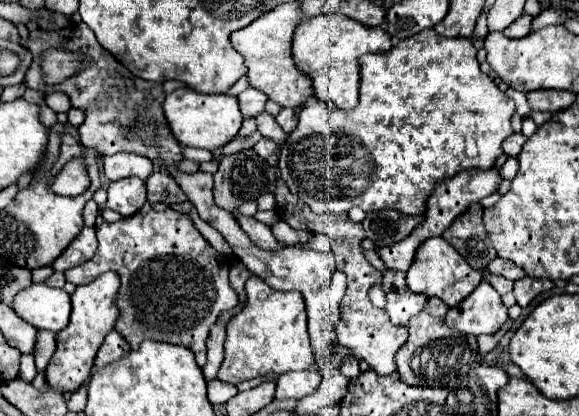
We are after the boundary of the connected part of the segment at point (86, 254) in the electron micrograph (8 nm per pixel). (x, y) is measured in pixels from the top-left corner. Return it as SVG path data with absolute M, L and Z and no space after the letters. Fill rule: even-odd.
M82 228L82 232L74 238L74 242L52 262L54 270L68 270L74 268L86 260L90 260L96 252L96 232L94 228Z

